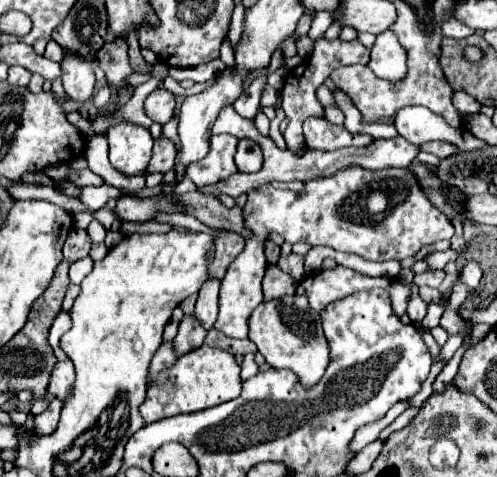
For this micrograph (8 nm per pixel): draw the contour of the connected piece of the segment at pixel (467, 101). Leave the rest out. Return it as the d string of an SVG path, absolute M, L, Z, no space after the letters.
M453 93L453 105L455 105L455 109L459 109L461 113L465 113L465 115L473 115L473 113L477 113L479 109L481 109L481 105L479 105L479 101L475 101L471 95L467 95L467 93Z

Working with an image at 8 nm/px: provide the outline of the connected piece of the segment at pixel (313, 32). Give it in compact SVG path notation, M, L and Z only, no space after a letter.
M319 11L319 13L313 17L311 29L309 29L309 39L311 39L311 41L317 41L329 27L331 27L331 15L329 15L329 11Z

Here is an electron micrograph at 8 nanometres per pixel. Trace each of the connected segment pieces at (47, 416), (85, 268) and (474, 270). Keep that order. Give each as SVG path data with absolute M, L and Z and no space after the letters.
M53 397L53 399L49 401L49 407L47 407L43 413L35 415L35 431L37 431L39 435L51 435L51 433L57 429L61 407L63 407L63 403Z
M83 257L83 259L75 261L75 263L71 263L71 267L69 267L71 283L81 283L83 277L91 271L91 267L93 267L93 259L91 257Z
M469 261L465 267L463 267L463 273L457 277L457 281L465 283L469 291L475 291L479 287L479 281L481 281L481 267L475 263L475 261Z

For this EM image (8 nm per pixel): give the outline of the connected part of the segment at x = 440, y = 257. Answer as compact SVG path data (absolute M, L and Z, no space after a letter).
M449 249L449 251L443 251L443 253L433 253L431 257L425 259L425 263L429 265L431 271L435 271L435 269L443 269L449 261L457 261L457 257L459 257L459 253Z

